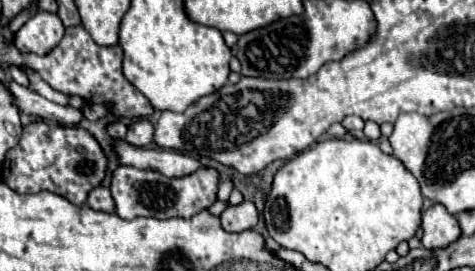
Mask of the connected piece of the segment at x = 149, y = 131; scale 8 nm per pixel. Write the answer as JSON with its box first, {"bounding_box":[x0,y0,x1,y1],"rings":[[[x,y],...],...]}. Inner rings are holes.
{"bounding_box":[127,119,153,147],"rings":[[[137,119],[137,137],[127,137],[127,141],[131,145],[137,145],[137,147],[145,147],[153,141],[153,123],[149,119]]]}

